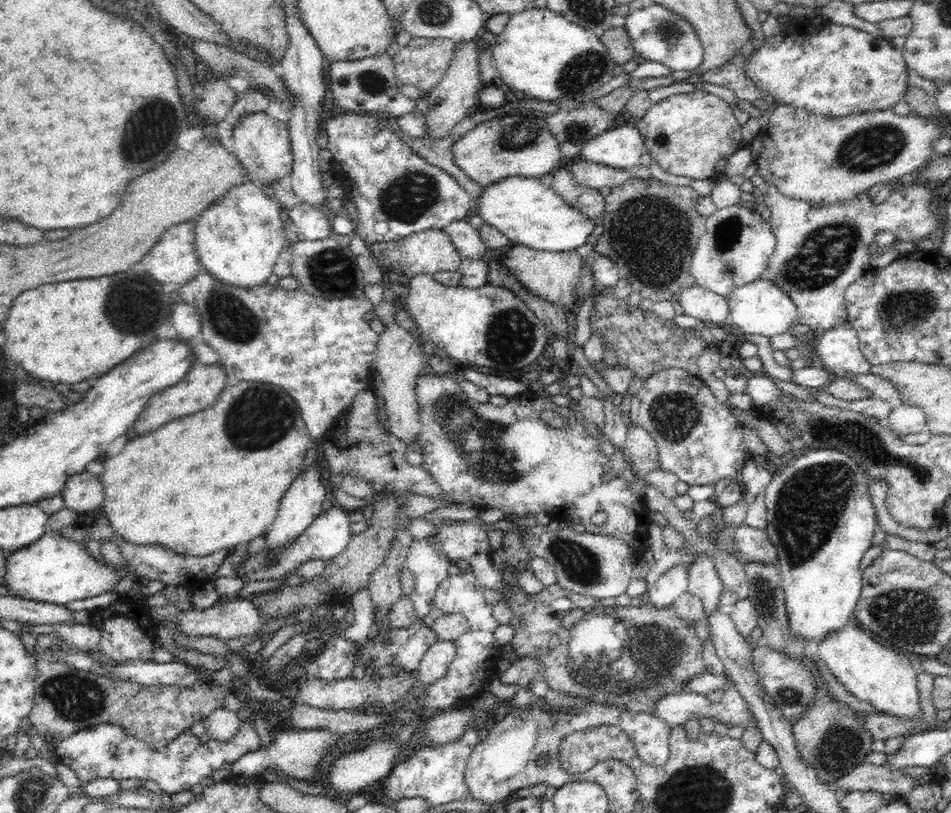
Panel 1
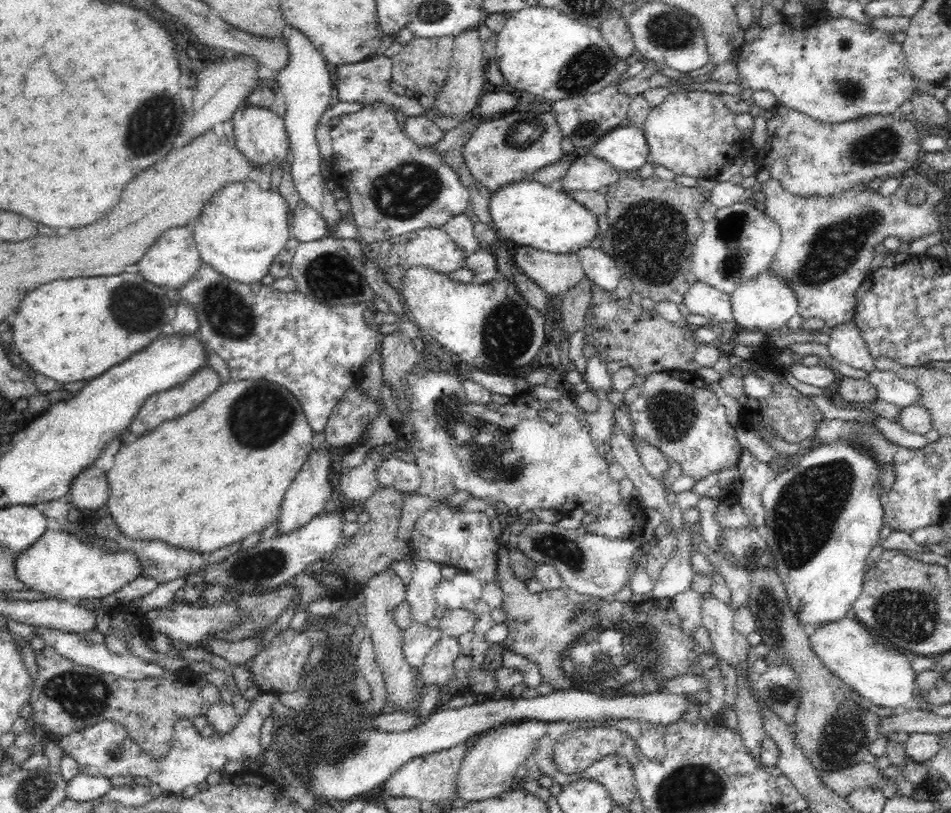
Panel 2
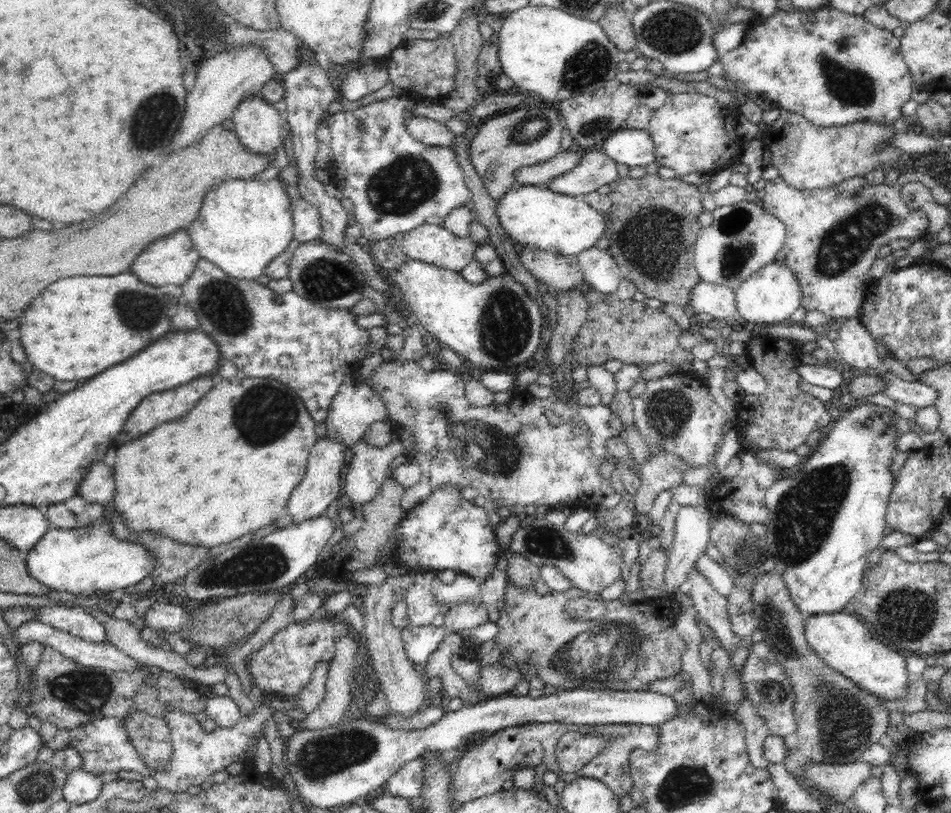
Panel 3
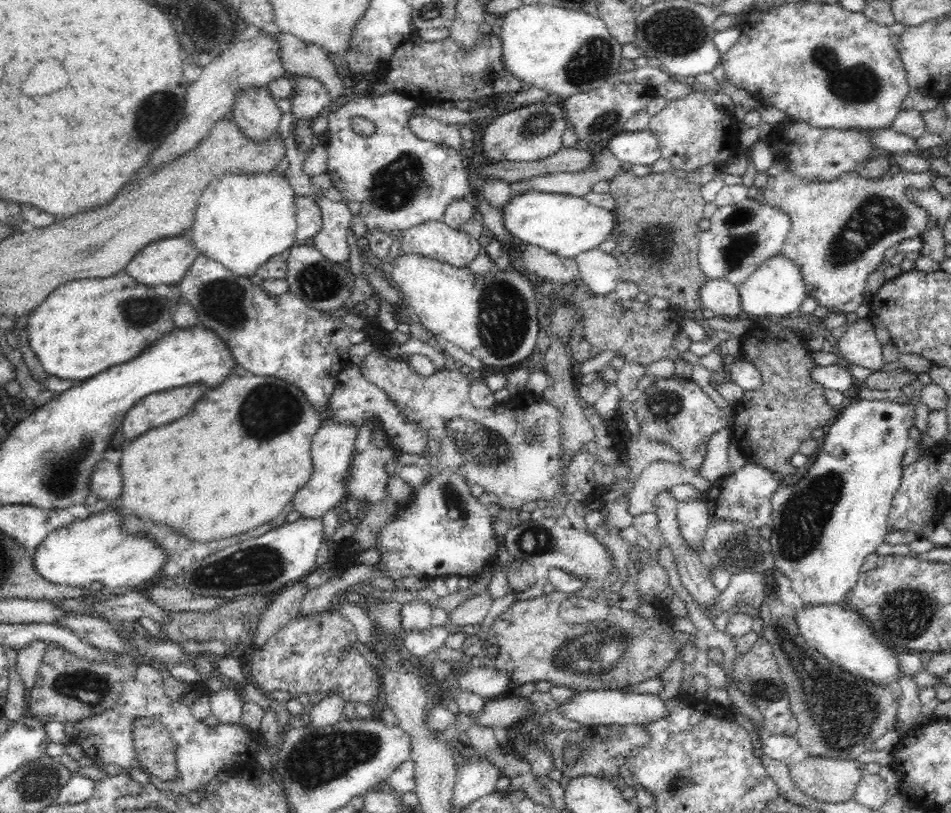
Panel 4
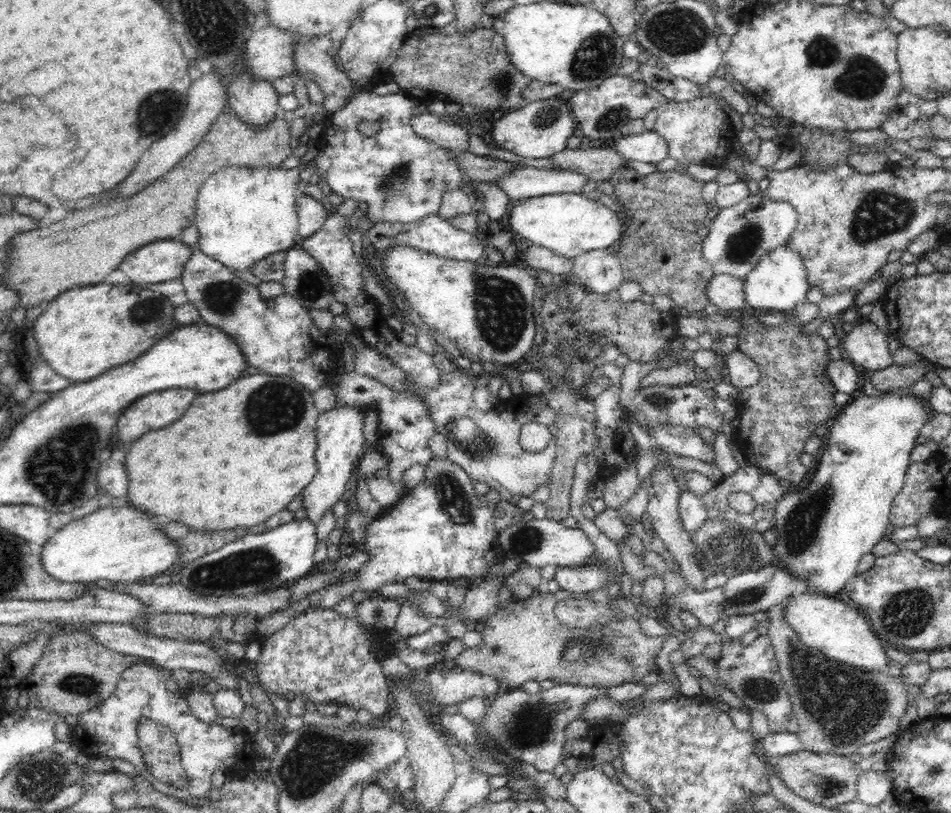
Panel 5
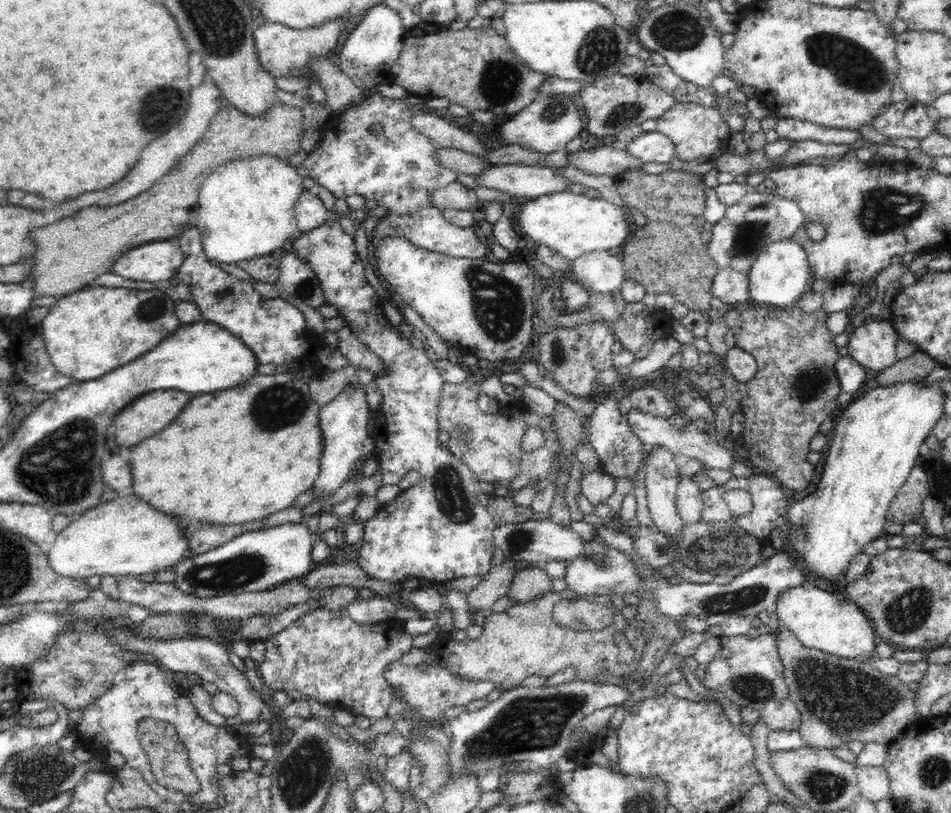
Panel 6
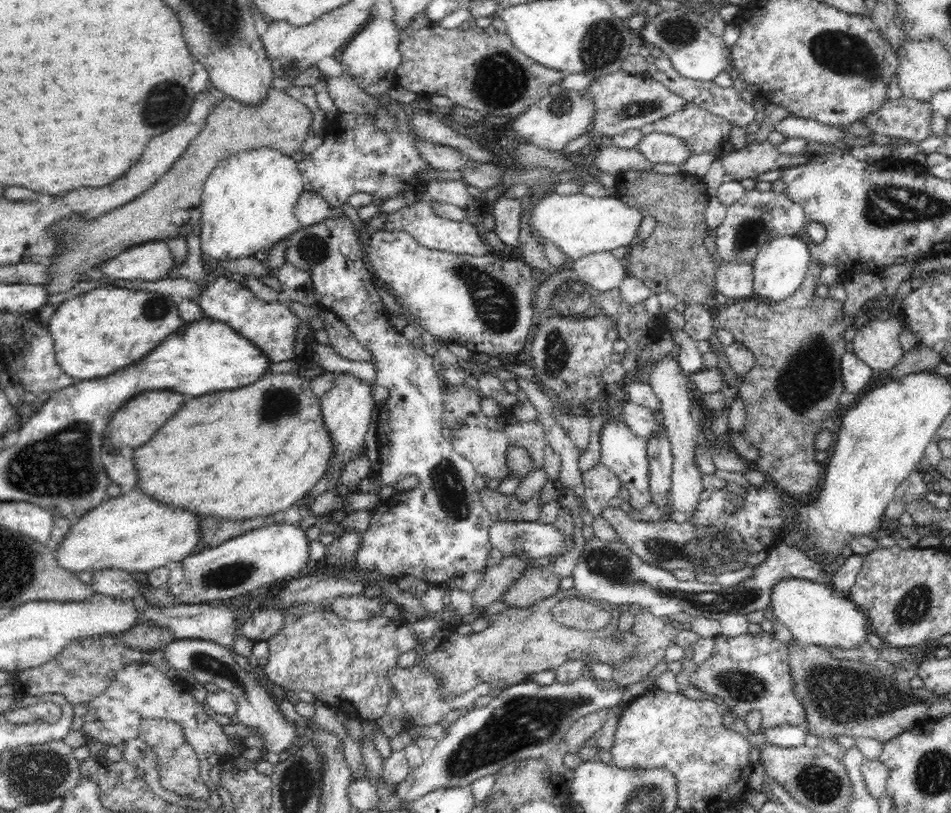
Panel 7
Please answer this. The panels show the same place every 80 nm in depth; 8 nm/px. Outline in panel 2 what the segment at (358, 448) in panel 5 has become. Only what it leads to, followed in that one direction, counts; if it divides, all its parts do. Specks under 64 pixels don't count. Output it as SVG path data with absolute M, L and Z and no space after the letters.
M328 446L310 454L308 460L303 464L302 471L296 476L296 480L292 482L292 486L284 495L284 502L282 502L282 508L280 508L277 519L276 535L286 535L289 534L288 532L303 528L310 520L325 513L325 507L331 500L334 491L334 486L330 482L330 467L332 465L334 466L332 464L332 452Z

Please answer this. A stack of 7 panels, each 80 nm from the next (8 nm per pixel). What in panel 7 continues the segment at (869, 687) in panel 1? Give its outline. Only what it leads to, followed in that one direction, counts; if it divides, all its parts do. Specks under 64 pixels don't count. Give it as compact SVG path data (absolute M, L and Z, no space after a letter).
M799 578L778 580L772 588L770 606L776 619L788 628L794 640L802 645L814 644L824 648L856 648L862 646L868 634L867 617L858 609L854 601L838 593L826 580L812 582Z

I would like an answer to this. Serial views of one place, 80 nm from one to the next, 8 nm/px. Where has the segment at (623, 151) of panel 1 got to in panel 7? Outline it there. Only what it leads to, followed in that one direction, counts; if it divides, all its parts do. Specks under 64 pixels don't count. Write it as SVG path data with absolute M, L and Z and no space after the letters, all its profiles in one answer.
M658 132L646 134L640 140L637 148L653 164L660 162L662 164L681 165L693 154L688 149L688 143Z

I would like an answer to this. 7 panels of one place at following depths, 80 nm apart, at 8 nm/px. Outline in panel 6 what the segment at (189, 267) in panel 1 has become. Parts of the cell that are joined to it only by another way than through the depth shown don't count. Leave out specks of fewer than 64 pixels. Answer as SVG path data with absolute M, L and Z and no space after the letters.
M154 241L130 249L114 264L112 273L140 280L160 283L171 281L184 262L184 252L179 245L168 241Z

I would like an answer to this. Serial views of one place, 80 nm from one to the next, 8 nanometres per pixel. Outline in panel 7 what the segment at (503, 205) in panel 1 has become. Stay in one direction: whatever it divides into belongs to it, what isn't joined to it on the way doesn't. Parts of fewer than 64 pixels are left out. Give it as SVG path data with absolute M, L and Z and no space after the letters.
M553 189L531 208L531 231L555 244L568 258L578 260L597 252L610 252L620 246L630 246L637 240L641 218L648 216L615 196L592 197L582 193L562 195Z

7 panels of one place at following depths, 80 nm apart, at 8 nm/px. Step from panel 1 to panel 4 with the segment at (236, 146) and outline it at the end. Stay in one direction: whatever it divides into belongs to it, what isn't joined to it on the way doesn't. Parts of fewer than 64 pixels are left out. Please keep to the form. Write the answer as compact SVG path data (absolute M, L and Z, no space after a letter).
M265 86L246 88L236 96L232 106L233 121L246 138L254 142L270 140L278 135L282 111L276 105L277 100L270 96Z

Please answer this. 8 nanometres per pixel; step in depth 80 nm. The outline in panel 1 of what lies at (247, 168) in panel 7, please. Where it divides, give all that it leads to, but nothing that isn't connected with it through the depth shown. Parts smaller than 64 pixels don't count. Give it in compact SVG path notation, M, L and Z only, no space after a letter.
M255 182L230 188L195 219L195 251L201 269L219 282L238 288L266 283L287 244L280 212L280 201L265 195Z

